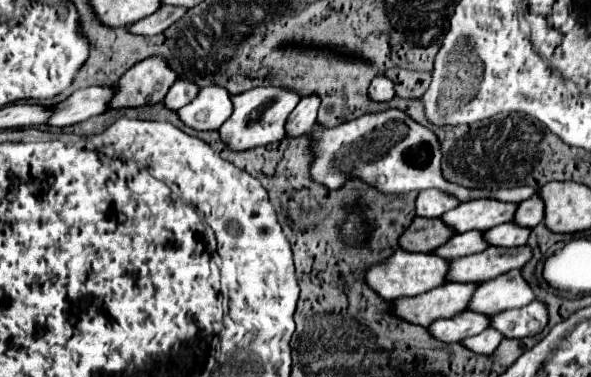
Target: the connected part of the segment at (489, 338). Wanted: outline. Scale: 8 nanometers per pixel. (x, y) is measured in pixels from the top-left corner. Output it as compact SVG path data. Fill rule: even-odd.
M486 329L486 333L480 333L480 335L474 335L466 341L462 341L464 347L468 347L470 351L474 353L482 353L482 355L490 355L498 345L500 341L504 339L504 335L496 329Z

